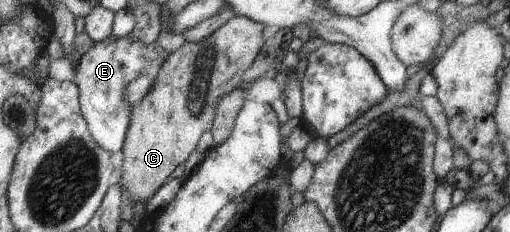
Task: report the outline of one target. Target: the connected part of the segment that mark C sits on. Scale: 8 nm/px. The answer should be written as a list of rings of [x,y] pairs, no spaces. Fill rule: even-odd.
[[[232,16],[202,41],[185,40],[180,47],[165,57],[151,88],[137,104],[131,107],[129,127],[126,131],[125,142],[122,144],[122,163],[118,181],[121,188],[129,192],[135,203],[137,201],[145,203],[148,198],[151,198],[151,195],[164,185],[162,183],[165,183],[167,176],[177,165],[187,159],[197,139],[201,137],[201,133],[211,129],[211,121],[214,121],[215,107],[218,106],[219,99],[239,82],[241,73],[253,64],[253,59],[260,51],[261,43],[263,43],[263,37],[261,37],[263,27],[247,17]]]

